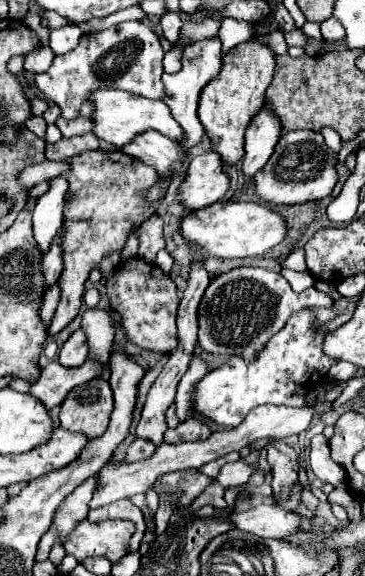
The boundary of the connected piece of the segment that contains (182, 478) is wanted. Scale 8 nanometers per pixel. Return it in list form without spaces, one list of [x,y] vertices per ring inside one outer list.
[[[178,470],[178,472],[170,472],[158,478],[158,482],[154,484],[154,490],[158,494],[178,492],[182,496],[180,506],[188,506],[210,484],[212,484],[212,478],[204,476],[200,470]]]

